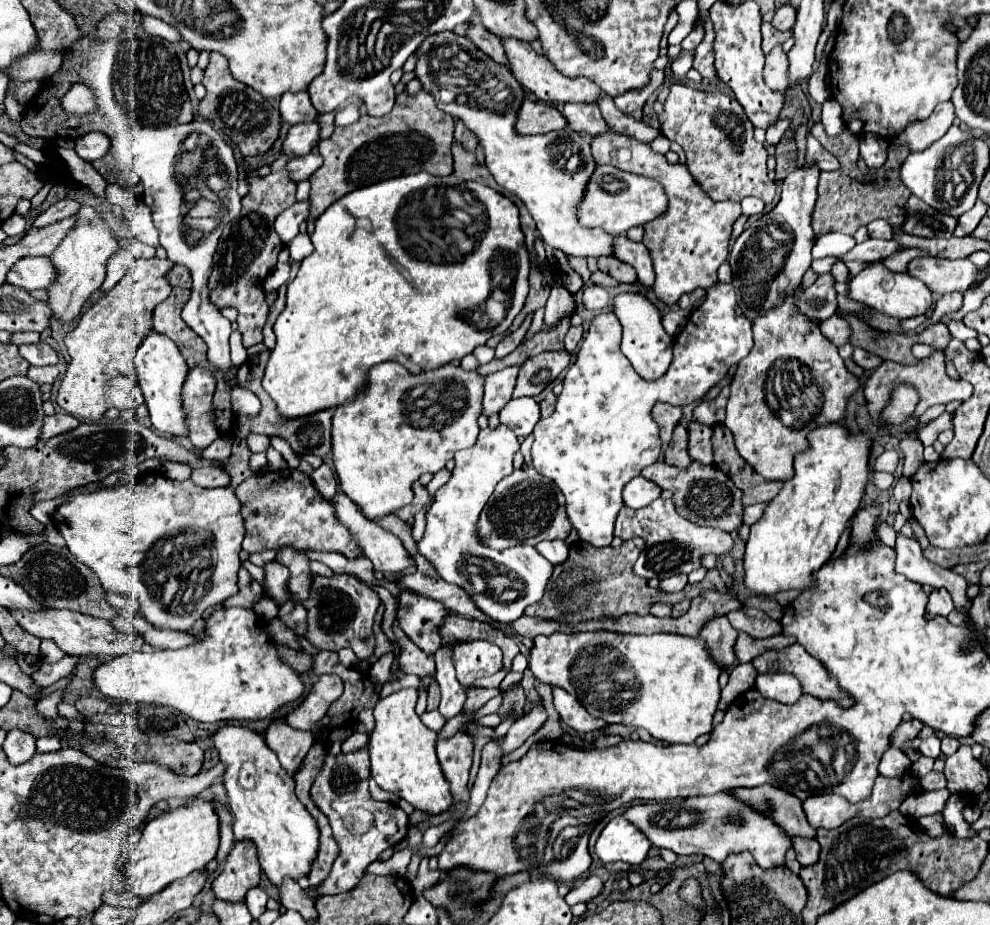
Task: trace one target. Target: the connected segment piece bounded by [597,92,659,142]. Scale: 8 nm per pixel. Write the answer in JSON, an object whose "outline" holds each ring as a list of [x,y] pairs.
{"outline":[[[605,92],[599,94],[597,104],[599,104],[601,114],[603,114],[603,118],[605,118],[605,122],[611,130],[615,130],[619,134],[627,134],[627,136],[631,136],[635,140],[641,140],[641,142],[651,142],[653,138],[659,136],[659,132],[655,128],[651,128],[651,126],[647,126],[647,124],[643,124],[643,122],[639,122],[631,116],[625,116],[623,112],[619,112],[617,106],[613,104],[613,98],[607,96]]]}

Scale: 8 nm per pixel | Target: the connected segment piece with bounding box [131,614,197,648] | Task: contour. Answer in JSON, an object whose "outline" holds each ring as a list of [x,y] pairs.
{"outline":[[[139,614],[133,616],[131,624],[133,624],[133,628],[143,636],[143,640],[145,640],[147,644],[151,644],[153,648],[185,648],[185,646],[189,646],[191,642],[197,640],[197,636],[187,634],[187,632],[155,628],[155,626],[147,624]]]}

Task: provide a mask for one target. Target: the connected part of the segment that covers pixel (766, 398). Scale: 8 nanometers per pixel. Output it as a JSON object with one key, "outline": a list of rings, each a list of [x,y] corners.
{"outline":[[[803,286],[755,316],[755,344],[749,356],[739,362],[731,380],[725,426],[735,438],[739,456],[765,480],[791,480],[795,454],[805,452],[809,446],[807,434],[815,428],[843,422],[849,396],[859,390],[859,378],[845,368],[837,346],[821,334],[819,322],[807,320],[795,308],[801,296]]]}

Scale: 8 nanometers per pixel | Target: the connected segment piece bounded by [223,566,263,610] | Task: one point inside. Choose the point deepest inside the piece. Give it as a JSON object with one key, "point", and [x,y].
{"point":[249,591]}

